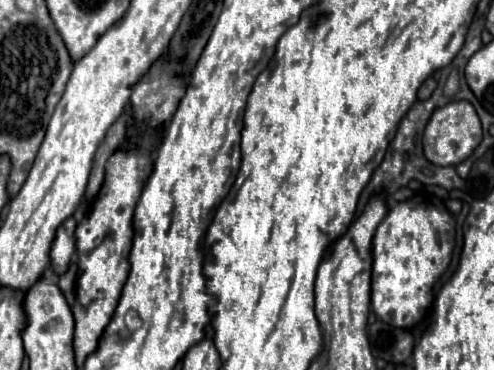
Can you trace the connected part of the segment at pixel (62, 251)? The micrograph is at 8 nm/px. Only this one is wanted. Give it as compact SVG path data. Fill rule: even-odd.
M67 218L57 230L57 236L51 248L51 258L53 258L53 264L57 266L57 274L65 270L65 266L69 264L75 252L75 228L77 228L75 218Z

